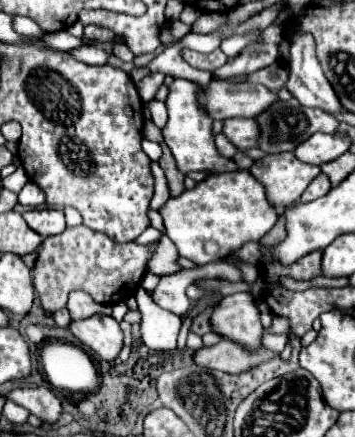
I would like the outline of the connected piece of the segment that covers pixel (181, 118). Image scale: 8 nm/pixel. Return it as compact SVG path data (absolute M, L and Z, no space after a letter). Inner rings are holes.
M175 79L169 85L169 97L165 101L169 109L169 121L163 127L163 141L171 149L179 171L183 175L189 171L205 171L207 175L217 175L217 173L239 169L239 165L233 159L219 155L215 147L213 121L209 119L209 113L205 111L205 107L201 107L201 101L197 99L195 91L201 91L199 83L193 83L187 79Z

